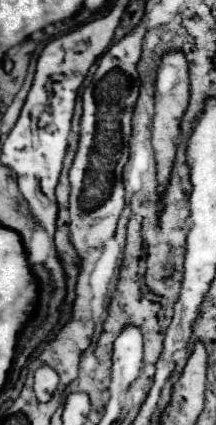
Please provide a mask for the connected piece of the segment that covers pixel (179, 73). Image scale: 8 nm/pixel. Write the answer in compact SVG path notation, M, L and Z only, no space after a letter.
M169 51L163 55L159 71L157 71L157 83L155 83L155 117L153 117L153 149L157 157L157 193L161 195L169 183L171 167L175 163L177 155L177 141L179 141L179 127L181 119L187 111L189 103L189 71L187 61L181 51Z

